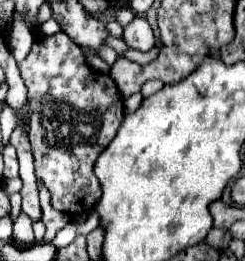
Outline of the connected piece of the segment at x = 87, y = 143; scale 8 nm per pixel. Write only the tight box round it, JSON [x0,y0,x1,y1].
[18,33,123,215]

